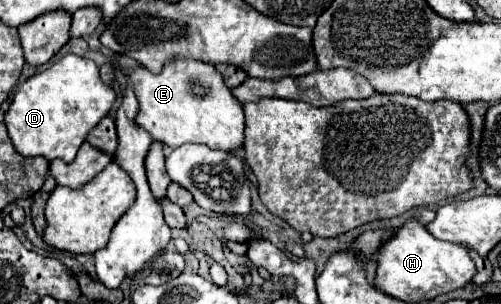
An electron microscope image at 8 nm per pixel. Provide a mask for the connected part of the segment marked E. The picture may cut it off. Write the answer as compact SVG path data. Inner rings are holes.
M178 57L166 61L160 73L152 73L146 67L132 67L126 79L138 99L140 113L136 113L134 121L138 127L146 129L154 141L160 141L172 149L180 147L182 143L204 143L222 151L242 147L242 105L232 97L214 65Z

